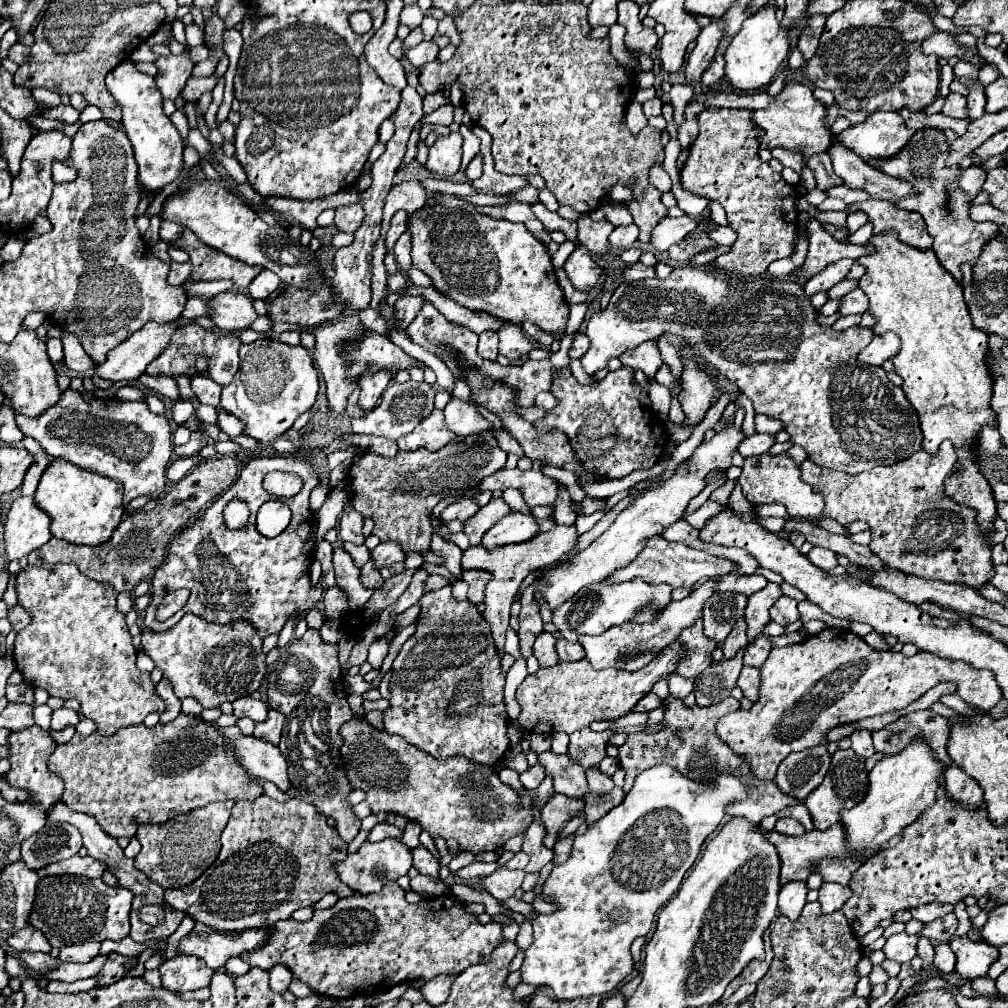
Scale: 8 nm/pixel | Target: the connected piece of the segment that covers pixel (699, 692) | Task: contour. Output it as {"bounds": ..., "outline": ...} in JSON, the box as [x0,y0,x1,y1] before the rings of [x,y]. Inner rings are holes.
{"bounds":[694,649,744,707],"outline":[[[744,649],[738,651],[738,655],[730,661],[720,661],[716,665],[706,667],[694,679],[694,695],[698,705],[706,707],[730,697],[730,691],[736,687],[742,669],[742,657],[744,657]]]}

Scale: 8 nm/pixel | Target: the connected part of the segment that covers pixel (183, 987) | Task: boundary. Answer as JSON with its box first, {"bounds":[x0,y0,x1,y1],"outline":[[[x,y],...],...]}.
{"bounds":[158,957,214,991],"outline":[[[174,957],[170,961],[164,961],[158,971],[162,987],[170,991],[196,991],[208,987],[210,975],[214,973],[194,957]]]}

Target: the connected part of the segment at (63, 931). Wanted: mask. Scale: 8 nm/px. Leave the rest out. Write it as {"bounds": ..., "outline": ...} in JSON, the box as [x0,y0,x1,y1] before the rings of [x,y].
{"bounds":[28,875,132,947],"outline":[[[48,875],[40,879],[28,923],[42,931],[52,947],[78,945],[86,939],[120,941],[130,933],[128,913],[132,907],[132,891],[126,887],[108,887],[102,879]]]}

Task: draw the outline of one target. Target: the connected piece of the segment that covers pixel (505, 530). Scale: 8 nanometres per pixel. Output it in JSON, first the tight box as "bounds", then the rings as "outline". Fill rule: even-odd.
{"bounds":[482,511,540,547],"outline":[[[510,511],[500,523],[496,523],[482,539],[484,547],[508,545],[508,543],[524,543],[540,533],[534,515]]]}

